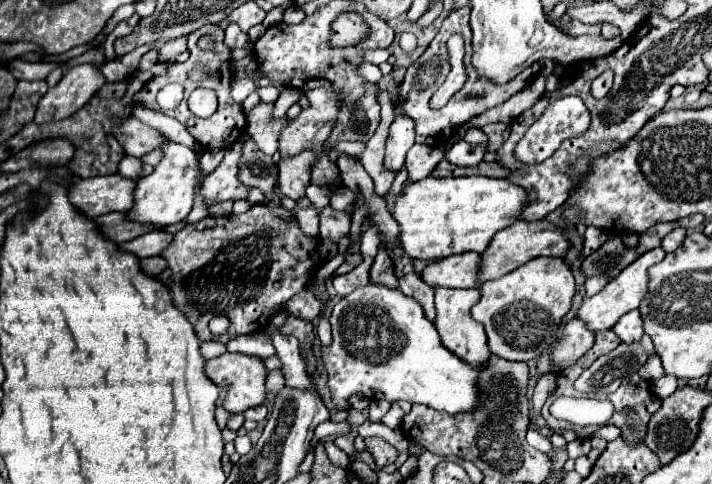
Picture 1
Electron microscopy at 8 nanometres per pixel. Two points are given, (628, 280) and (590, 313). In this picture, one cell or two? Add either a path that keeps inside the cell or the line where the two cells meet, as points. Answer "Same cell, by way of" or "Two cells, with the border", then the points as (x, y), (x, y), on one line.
Same cell, by way of (620, 304)

